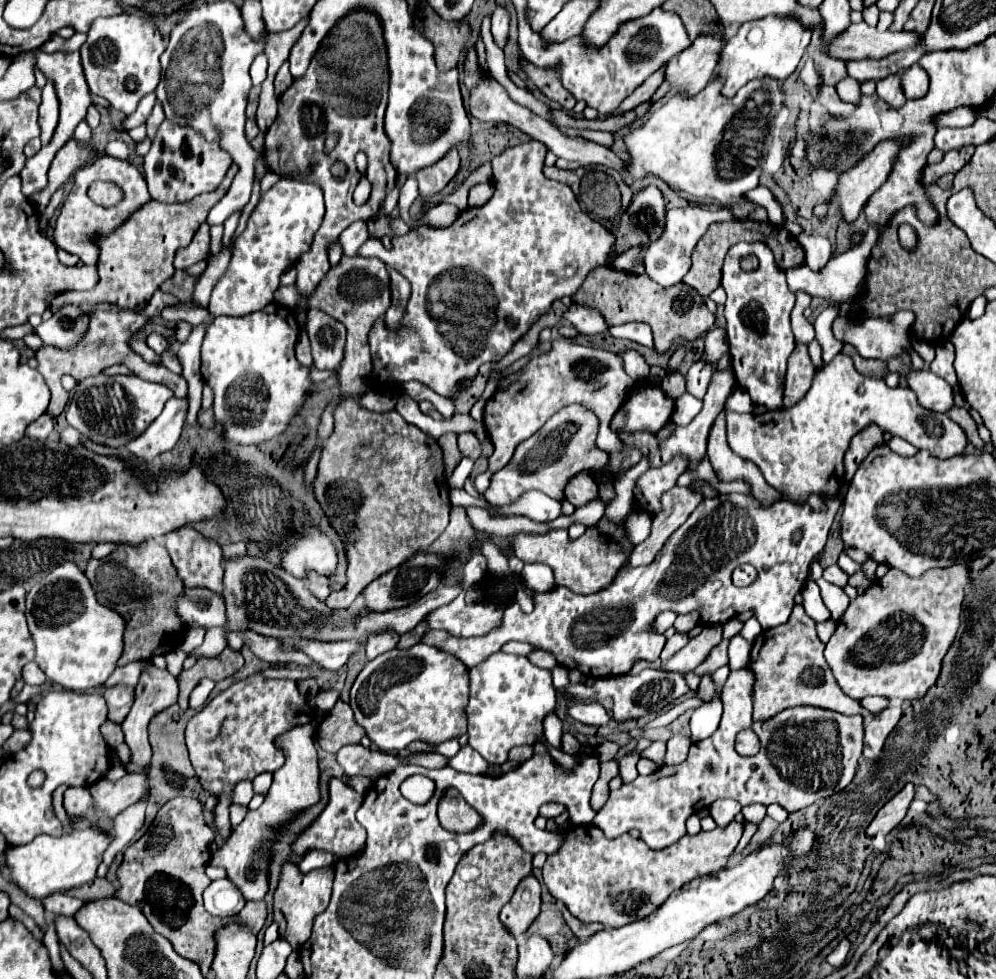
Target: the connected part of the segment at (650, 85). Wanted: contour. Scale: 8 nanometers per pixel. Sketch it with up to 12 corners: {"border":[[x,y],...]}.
{"border":[[664,69],[652,73],[648,81],[620,105],[616,113],[628,111],[648,101],[664,81]]}

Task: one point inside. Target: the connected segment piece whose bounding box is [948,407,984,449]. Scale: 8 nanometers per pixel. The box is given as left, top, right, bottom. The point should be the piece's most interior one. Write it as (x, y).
(961, 416)

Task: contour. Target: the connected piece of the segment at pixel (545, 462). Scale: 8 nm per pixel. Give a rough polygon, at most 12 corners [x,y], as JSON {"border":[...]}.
{"border":[[564,407],[492,475],[484,499],[562,499],[566,481],[608,473],[598,419]]}

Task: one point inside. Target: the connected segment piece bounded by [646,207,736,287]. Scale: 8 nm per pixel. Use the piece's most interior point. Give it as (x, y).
(667, 260)

